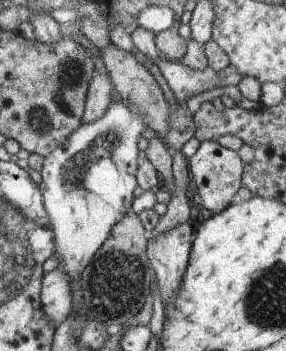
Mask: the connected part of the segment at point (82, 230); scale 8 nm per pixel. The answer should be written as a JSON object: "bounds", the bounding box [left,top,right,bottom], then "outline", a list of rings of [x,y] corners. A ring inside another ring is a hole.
{"bounds":[38,99,146,292],"outline":[[[119,99],[101,119],[83,123],[43,160],[38,187],[54,234],[53,256],[59,260],[57,268],[71,281],[71,292],[81,270],[93,260],[115,224],[132,209],[133,190],[138,185],[137,143],[146,126],[141,114]]]}

